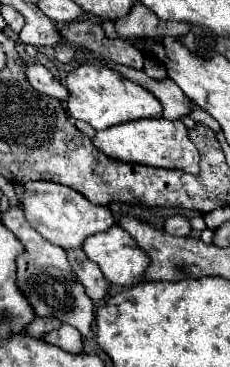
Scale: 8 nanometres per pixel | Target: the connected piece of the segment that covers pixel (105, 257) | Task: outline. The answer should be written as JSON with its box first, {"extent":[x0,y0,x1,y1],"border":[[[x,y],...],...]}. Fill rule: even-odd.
{"extent":[83,225,149,287],"border":[[[113,225],[105,233],[87,237],[83,251],[93,263],[99,265],[109,283],[123,287],[141,281],[143,271],[149,265],[149,257],[145,257],[145,253],[137,245],[133,245],[133,237],[117,225]]]}

